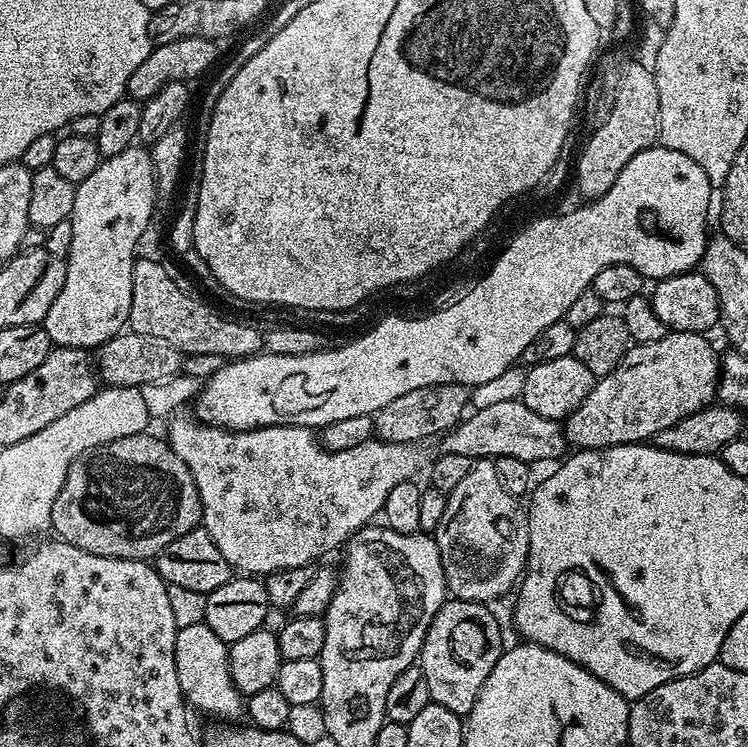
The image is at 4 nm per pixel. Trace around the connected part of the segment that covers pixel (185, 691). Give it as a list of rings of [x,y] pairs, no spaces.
[[[202,622],[188,624],[176,633],[176,669],[178,686],[185,701],[193,709],[205,712],[208,716],[217,716],[220,722],[236,722],[246,708],[246,700],[234,686],[228,669],[228,645],[210,626]]]

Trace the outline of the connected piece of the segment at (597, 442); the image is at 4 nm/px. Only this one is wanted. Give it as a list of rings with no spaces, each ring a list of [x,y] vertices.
[[[669,330],[658,342],[632,344],[622,362],[618,362],[610,374],[599,377],[593,383],[590,394],[586,394],[582,406],[578,406],[578,410],[571,412],[568,419],[563,421],[565,441],[576,450],[648,442],[656,437],[658,430],[666,430],[666,426],[682,422],[686,414],[707,408],[716,400],[716,382],[720,379],[721,361],[708,339],[707,335],[699,332]]]

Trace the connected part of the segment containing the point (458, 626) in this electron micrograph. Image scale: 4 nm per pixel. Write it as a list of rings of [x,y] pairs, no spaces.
[[[445,599],[444,605],[438,610],[438,614],[434,614],[430,622],[430,630],[426,630],[426,638],[420,651],[418,666],[422,674],[426,674],[426,686],[430,686],[431,703],[446,706],[446,710],[454,710],[454,714],[462,718],[467,718],[470,710],[474,710],[474,702],[478,702],[482,682],[490,678],[494,662],[498,662],[500,653],[506,647],[504,636],[500,633],[500,624],[490,609],[488,604],[479,604],[473,600]]]

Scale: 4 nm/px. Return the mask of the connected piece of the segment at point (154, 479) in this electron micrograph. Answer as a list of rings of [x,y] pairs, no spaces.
[[[151,431],[130,434],[130,438],[118,438],[91,448],[74,461],[58,498],[54,498],[50,528],[56,531],[53,533],[59,539],[70,546],[78,546],[78,550],[106,558],[151,561],[162,549],[170,546],[174,538],[182,538],[182,534],[197,528],[204,511],[194,474],[190,474],[190,466],[174,454],[167,439],[160,437],[159,440],[152,435]]]

